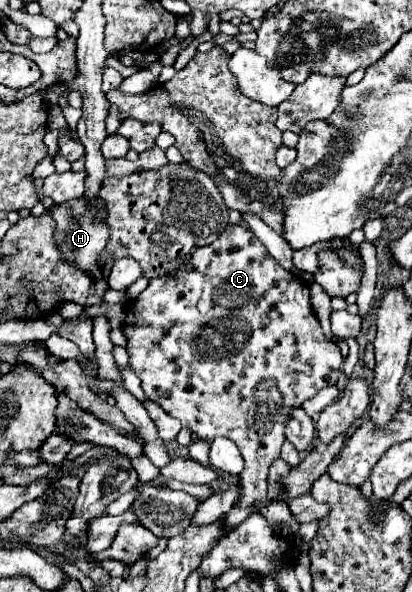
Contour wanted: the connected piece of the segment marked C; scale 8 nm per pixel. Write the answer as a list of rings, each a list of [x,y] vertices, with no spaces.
[[[230,224],[226,226],[226,230],[216,238],[216,242],[212,242],[210,246],[202,246],[202,248],[194,248],[190,262],[178,272],[172,274],[172,278],[154,278],[148,288],[138,296],[138,300],[134,300],[132,304],[126,306],[126,322],[124,322],[124,336],[128,340],[128,354],[130,354],[130,368],[134,368],[136,376],[142,380],[142,390],[146,394],[148,400],[158,402],[166,414],[170,414],[172,418],[178,418],[182,422],[182,426],[190,428],[198,438],[202,440],[212,440],[212,438],[230,438],[236,442],[236,446],[240,448],[246,468],[240,474],[240,486],[242,486],[242,496],[240,502],[228,512],[228,524],[236,526],[240,522],[244,522],[250,514],[248,510],[252,510],[252,506],[256,502],[260,502],[260,506],[268,504],[268,496],[266,496],[266,476],[268,476],[268,468],[270,464],[280,456],[280,448],[284,442],[284,426],[288,420],[288,414],[294,406],[302,406],[304,400],[316,396],[322,388],[326,386],[334,386],[342,374],[342,354],[340,348],[326,340],[322,334],[322,328],[312,312],[310,306],[310,292],[308,292],[308,284],[302,282],[300,278],[294,278],[290,272],[286,272],[264,248],[264,244],[252,234],[250,228],[240,226],[240,224]]]

